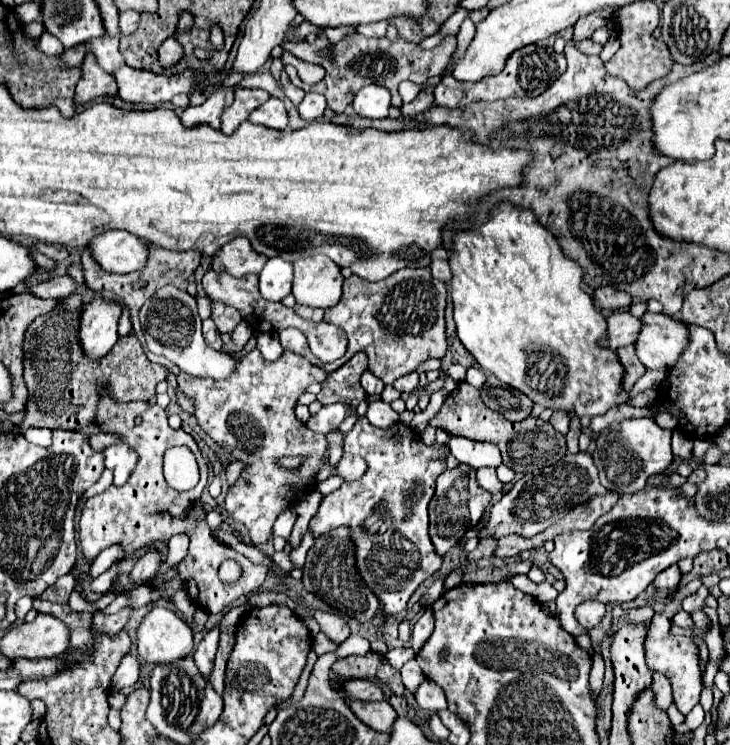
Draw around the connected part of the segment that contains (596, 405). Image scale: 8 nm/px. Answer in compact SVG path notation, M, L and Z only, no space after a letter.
M500 202L494 210L490 210L488 222L484 222L482 226L470 226L468 230L458 230L452 232L452 250L450 250L450 268L452 268L452 306L454 306L454 322L456 322L456 334L460 338L460 342L464 344L464 348L476 358L476 362L490 374L494 374L498 380L502 380L508 386L514 386L516 390L524 392L526 396L530 396L530 400L534 400L536 404L542 404L544 408L552 408L552 410L564 410L568 414L576 414L576 416L600 416L604 414L608 408L618 406L620 402L628 400L628 394L622 392L622 364L618 364L616 352L610 352L606 348L598 348L598 340L602 336L606 336L606 320L604 316L594 308L592 296L586 294L580 286L582 286L582 270L580 266L570 260L568 256L564 256L558 240L554 238L554 234L550 230L546 230L536 216L526 210L526 208L518 208L512 206L510 202Z

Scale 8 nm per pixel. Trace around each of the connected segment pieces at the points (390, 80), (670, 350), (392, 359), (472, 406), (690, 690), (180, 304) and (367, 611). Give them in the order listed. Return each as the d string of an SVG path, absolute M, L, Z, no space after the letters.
M360 32L348 34L344 36L340 42L334 44L332 54L334 60L326 60L320 52L326 46L326 36L320 34L314 42L298 42L298 44L288 44L288 41L282 43L282 47L288 52L292 52L296 58L304 60L304 62L312 62L312 64L320 64L326 70L326 76L322 78L322 82L308 86L304 82L300 82L294 66L286 66L286 72L290 76L290 82L298 88L302 88L304 92L318 92L326 96L326 104L334 114L342 114L344 108L350 104L350 100L354 100L354 92L358 92L362 86L366 84L380 84L384 88L390 90L392 94L392 106L400 108L402 106L402 98L398 94L398 84L402 80L410 80L418 86L424 86L428 78L432 76L440 76L444 74L454 50L456 50L456 36L446 36L436 48L432 50L424 50L418 44L412 44L404 38L398 36L398 40L388 40L388 38L364 38Z
M646 312L642 318L642 328L636 340L638 360L648 370L672 368L686 348L686 326L668 314Z
M402 268L402 272L394 272L394 276L382 282L366 282L358 276L350 276L344 280L340 302L324 310L324 322L340 326L350 340L350 350L340 360L332 364L318 362L308 350L306 338L294 328L280 332L280 344L284 350L294 350L312 364L320 364L328 374L346 364L356 352L364 352L368 356L368 370L384 384L392 384L396 378L414 372L424 360L444 358L444 306L446 286L434 280L428 268Z
M460 382L458 388L448 394L446 402L442 404L442 410L434 416L430 424L434 428L446 430L452 436L464 436L470 440L496 444L502 454L502 464L506 464L516 474L542 470L550 464L556 464L566 454L564 434L556 432L548 422L542 422L540 418L532 418L532 416L528 416L522 422L510 422L502 414L484 406L480 392L468 382Z
M656 612L654 614L652 626L648 630L646 644L644 644L644 648L646 648L646 662L648 662L652 672L660 672L672 682L674 703L678 710L683 715L686 715L698 704L700 692L702 692L702 680L700 680L700 668L698 668L698 648L696 648L694 640L690 640L690 638L668 636L670 624L672 622L670 622L670 618L664 612Z
M172 284L162 286L150 300L146 300L146 304L140 310L140 324L144 330L148 350L168 358L172 364L176 364L182 372L190 376L222 380L224 376L230 376L230 372L234 370L234 364L238 364L238 358L230 356L228 352L212 350L204 342L202 320L198 316L196 298Z
M336 528L326 534L322 534L314 546L308 550L306 564L302 568L302 584L308 592L316 594L320 600L324 600L330 608L356 618L358 622L370 622L374 618L374 612L378 612L380 602L374 596L374 592L366 586L362 576L356 568L356 546L350 538L348 528Z

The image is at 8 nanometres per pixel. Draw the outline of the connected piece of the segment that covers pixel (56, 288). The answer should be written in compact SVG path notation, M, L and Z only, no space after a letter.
M64 274L64 276L54 276L48 282L36 284L28 292L32 296L40 296L40 298L66 298L66 296L70 296L76 290L80 292L80 288L74 284L74 280L70 280L70 276Z

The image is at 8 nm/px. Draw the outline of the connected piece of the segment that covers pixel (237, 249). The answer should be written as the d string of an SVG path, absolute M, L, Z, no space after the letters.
M234 238L212 256L212 270L240 278L250 272L260 274L266 262L266 256L258 256L246 238Z

